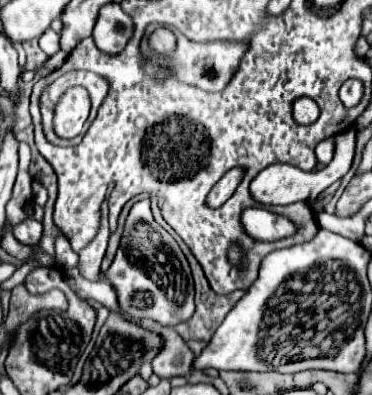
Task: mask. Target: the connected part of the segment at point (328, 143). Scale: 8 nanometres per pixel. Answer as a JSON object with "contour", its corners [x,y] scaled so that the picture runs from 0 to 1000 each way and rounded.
{"contour":[[[892,349],[866,354],[866,359],[849,370],[844,390],[849,390],[849,405],[855,405],[860,415],[882,415],[882,410],[892,405],[892,395],[898,395],[898,354],[892,354]]]}

